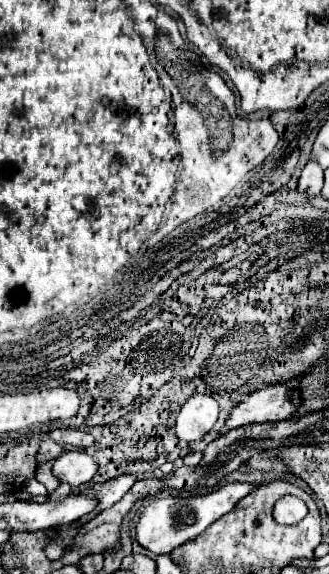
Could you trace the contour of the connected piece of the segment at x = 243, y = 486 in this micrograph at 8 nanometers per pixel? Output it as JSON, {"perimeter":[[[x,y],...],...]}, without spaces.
{"perimeter":[[[235,481],[235,483],[227,483],[221,489],[209,493],[209,495],[197,495],[197,497],[161,497],[151,501],[149,505],[145,505],[145,509],[141,511],[137,525],[135,525],[135,539],[139,541],[141,547],[145,547],[147,551],[155,553],[155,555],[171,555],[171,551],[187,541],[193,541],[199,533],[203,533],[213,521],[217,521],[219,517],[223,517],[225,513],[229,513],[229,509],[243,499],[245,495],[249,495],[253,489],[257,489],[257,483],[251,481]]]}

